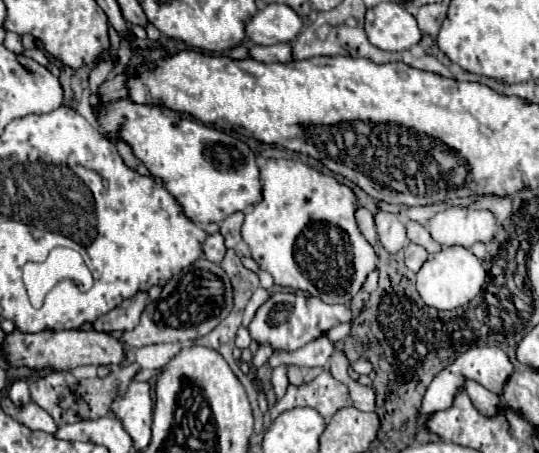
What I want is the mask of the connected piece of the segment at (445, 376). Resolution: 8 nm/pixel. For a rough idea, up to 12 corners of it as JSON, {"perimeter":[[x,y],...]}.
{"perimeter":[[473,347],[427,387],[419,413],[447,409],[475,379],[499,393],[515,371],[499,347]]}

